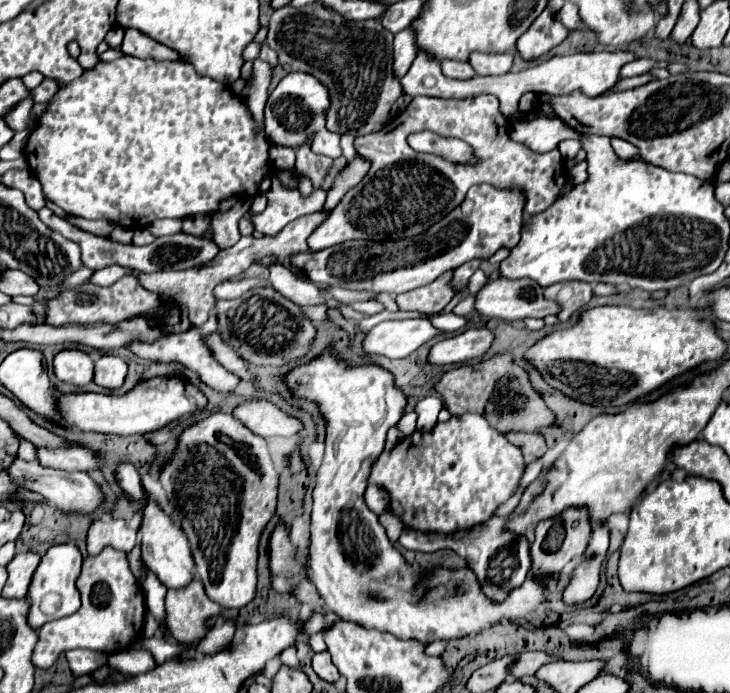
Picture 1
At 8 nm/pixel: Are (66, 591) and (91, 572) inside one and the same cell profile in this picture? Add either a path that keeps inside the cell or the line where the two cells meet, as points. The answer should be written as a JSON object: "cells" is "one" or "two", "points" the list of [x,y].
{"cells":"two","points":[[38,631],[44,624],[52,622],[52,620],[71,616],[80,609],[81,596],[76,582],[82,569],[83,558]]}

